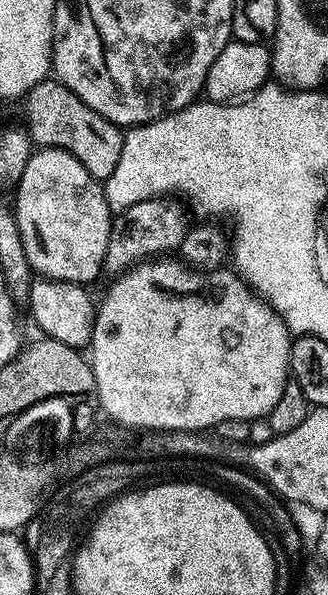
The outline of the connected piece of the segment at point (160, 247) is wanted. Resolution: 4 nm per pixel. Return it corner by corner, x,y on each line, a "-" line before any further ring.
171,195
154,197
153,199
145,199
141,203
133,203
133,207
129,207
123,213
114,214
111,230
109,231
109,243
107,244
107,260
105,262
108,270
126,271
132,265
138,264
140,261
154,258
156,255
167,255
172,251
178,250
179,245
185,239
189,228
189,220
187,221
187,213
183,210
183,205

